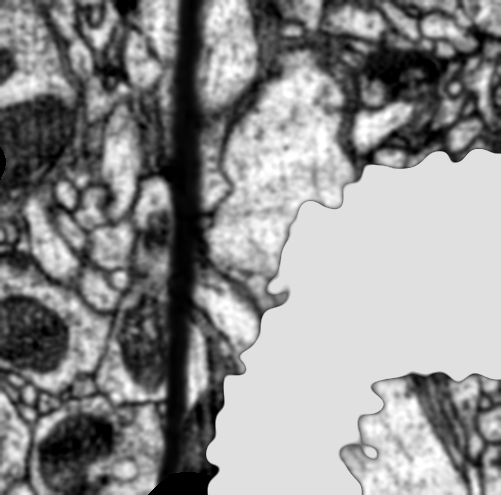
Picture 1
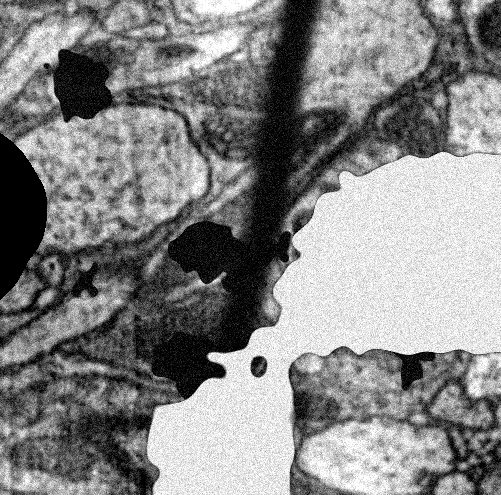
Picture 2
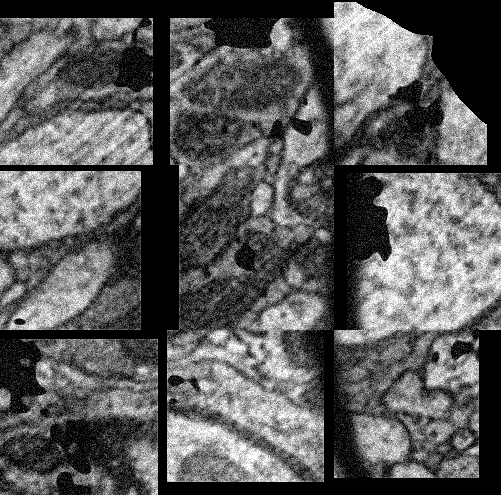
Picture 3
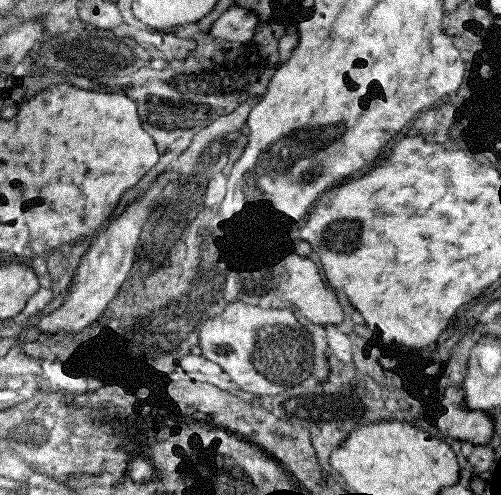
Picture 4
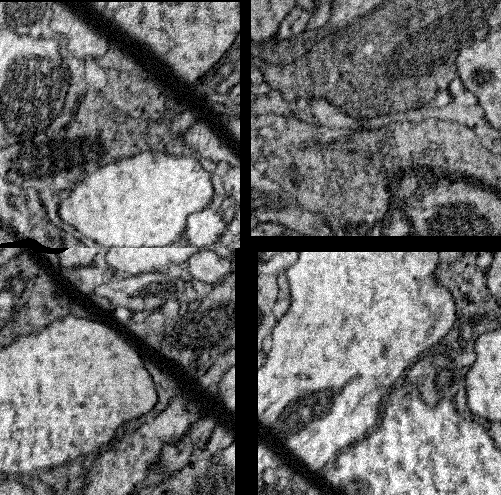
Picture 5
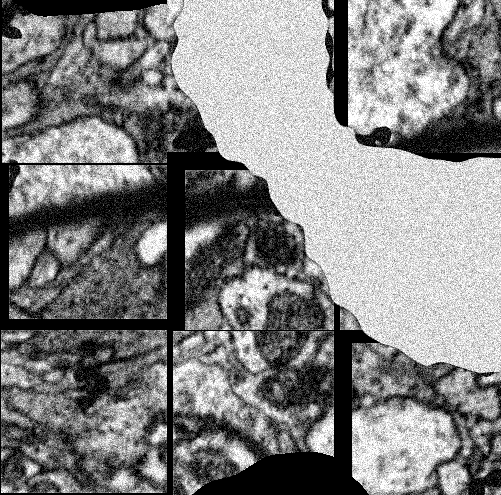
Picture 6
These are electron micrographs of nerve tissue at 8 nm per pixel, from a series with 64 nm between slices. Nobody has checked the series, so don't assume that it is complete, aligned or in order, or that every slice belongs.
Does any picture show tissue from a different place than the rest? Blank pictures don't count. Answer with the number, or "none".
1

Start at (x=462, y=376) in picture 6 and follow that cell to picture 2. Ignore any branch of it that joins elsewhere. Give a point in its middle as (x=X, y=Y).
(x=451, y=405)

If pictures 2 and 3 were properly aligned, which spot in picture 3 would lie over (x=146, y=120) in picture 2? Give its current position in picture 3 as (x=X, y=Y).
(x=121, y=124)

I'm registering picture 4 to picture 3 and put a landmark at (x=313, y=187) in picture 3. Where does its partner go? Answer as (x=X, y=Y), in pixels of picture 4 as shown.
(x=257, y=184)

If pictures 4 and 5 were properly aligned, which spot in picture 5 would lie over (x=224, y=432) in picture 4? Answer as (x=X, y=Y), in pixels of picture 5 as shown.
(x=466, y=182)

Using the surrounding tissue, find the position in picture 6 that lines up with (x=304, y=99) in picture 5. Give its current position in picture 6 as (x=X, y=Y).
(x=41, y=346)

